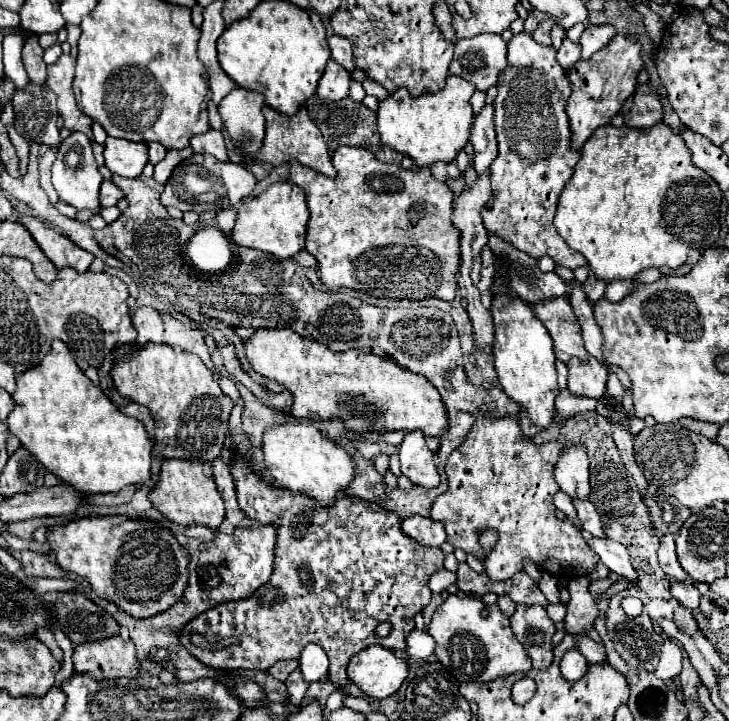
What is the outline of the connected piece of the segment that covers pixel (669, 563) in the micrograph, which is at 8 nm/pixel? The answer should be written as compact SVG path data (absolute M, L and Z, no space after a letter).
M666 534L660 538L660 548L658 548L658 562L660 568L674 580L688 580L690 576L686 574L686 570L682 570L678 558L676 558L676 550L674 550L674 534Z

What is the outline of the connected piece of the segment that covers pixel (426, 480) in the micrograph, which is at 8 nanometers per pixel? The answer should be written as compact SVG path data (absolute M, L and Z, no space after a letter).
M408 432L400 444L402 474L422 488L434 488L440 484L440 476L434 464L434 454L426 446L422 432Z

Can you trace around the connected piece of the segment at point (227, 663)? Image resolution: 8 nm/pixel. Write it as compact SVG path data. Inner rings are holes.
M240 454L234 456L232 476L238 490L238 504L246 512L246 516L262 524L278 524L274 572L268 580L268 586L260 586L246 602L222 602L190 620L178 632L182 646L202 664L216 670L268 670L278 660L296 660L308 642L316 642L326 648L330 658L328 678L334 686L339 687L350 683L346 673L348 662L362 648L382 644L394 652L404 652L406 636L414 630L414 616L422 612L432 598L428 580L444 564L442 550L420 546L414 538L402 532L402 520L398 518L398 514L390 514L374 502L362 502L354 496L342 496L338 498L338 502L334 502L334 506L322 508L318 506L318 500L310 496L292 494L284 488L268 486L266 482L260 482L260 478L250 470L248 460ZM382 620L388 620L392 624L392 632L386 638L374 636L374 628ZM194 630L202 632L210 642L222 638L230 638L234 642L222 650L200 650L188 642L188 634Z

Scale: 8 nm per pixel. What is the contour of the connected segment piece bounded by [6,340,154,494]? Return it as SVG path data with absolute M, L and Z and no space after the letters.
M54 340L46 358L36 368L30 368L16 378L16 392L12 398L16 404L6 420L10 434L18 436L20 444L62 482L72 484L84 494L120 492L124 486L150 482L150 450L154 442L142 422L122 414L118 406L110 404L110 398L102 394L102 388L94 386L92 380L78 368L62 340Z

